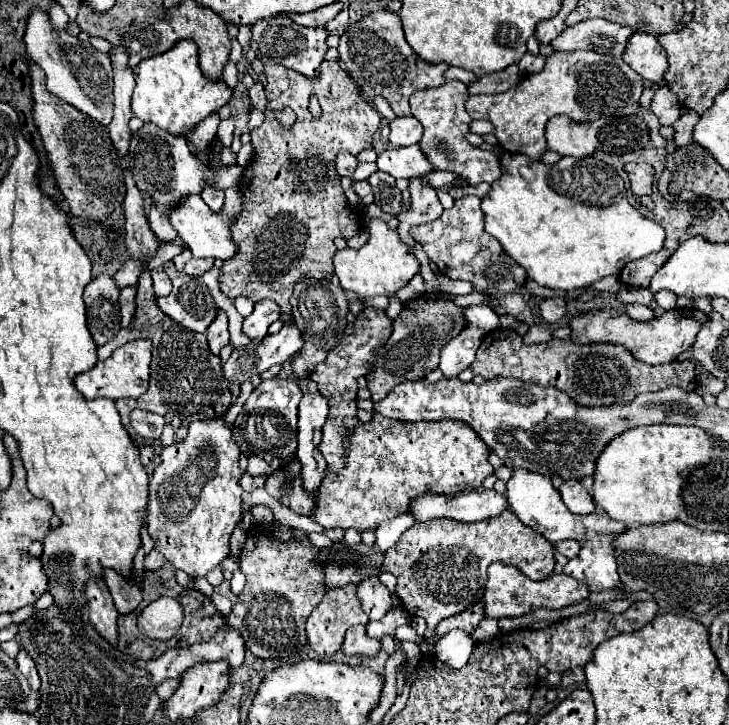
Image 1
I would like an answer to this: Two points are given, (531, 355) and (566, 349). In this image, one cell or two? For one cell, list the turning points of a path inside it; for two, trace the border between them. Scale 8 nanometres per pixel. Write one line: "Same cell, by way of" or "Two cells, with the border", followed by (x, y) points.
Same cell, by way of (539, 363)

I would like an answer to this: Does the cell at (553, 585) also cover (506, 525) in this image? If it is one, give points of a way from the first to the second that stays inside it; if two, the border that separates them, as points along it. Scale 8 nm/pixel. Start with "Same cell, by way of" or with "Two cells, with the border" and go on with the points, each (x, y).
Two cells, with the border (483, 601), (483, 593), (487, 584), (487, 569), (493, 563), (499, 562), (516, 566), (528, 578), (535, 581), (545, 580), (548, 576), (555, 573)

